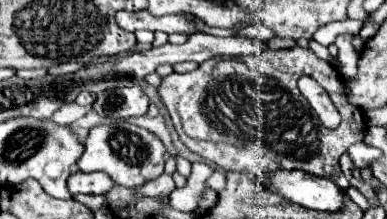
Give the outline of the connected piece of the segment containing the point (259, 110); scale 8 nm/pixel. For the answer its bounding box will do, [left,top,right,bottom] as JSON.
[157,48,365,188]

